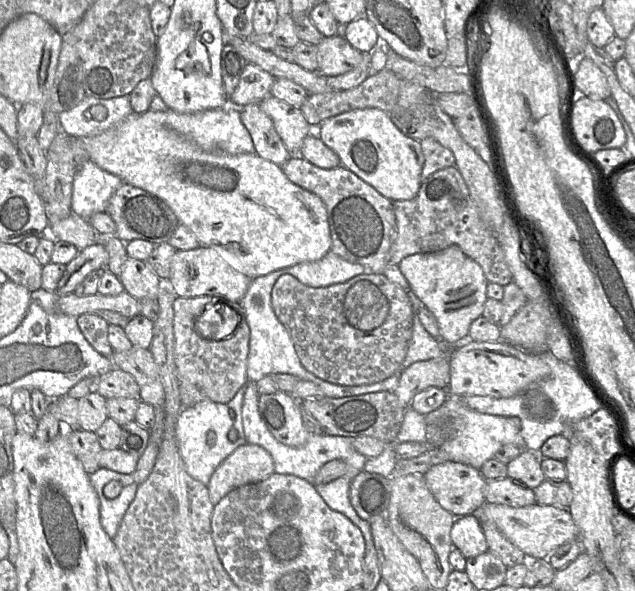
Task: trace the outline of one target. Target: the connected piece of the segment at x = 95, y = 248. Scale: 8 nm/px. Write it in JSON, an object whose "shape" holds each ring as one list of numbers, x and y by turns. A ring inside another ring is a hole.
{"shape":[[96,243,79,251,76,257,65,265,65,272,55,292,59,296,73,293,92,271,106,269,108,260,108,252,102,244]]}

